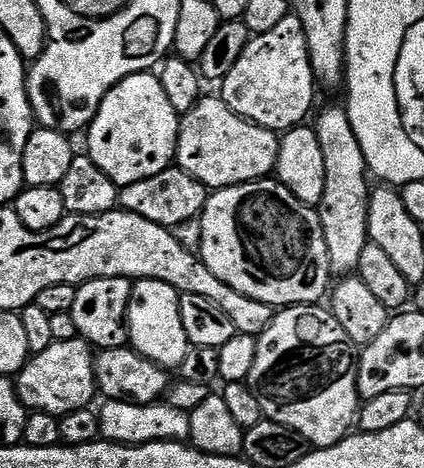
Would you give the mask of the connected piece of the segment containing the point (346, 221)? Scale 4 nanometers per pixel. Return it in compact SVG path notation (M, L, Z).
M346 108L327 109L319 118L317 117L314 118L316 121L313 121L313 128L317 135L317 143L321 143L321 155L325 155L325 195L317 206L317 212L325 235L325 247L329 251L332 274L351 275L358 270L361 263L361 251L365 251L369 243L367 220L373 192L372 186L367 186L369 170L365 163L365 155L361 151L361 143L357 143L357 135L353 135L353 123L349 123Z

